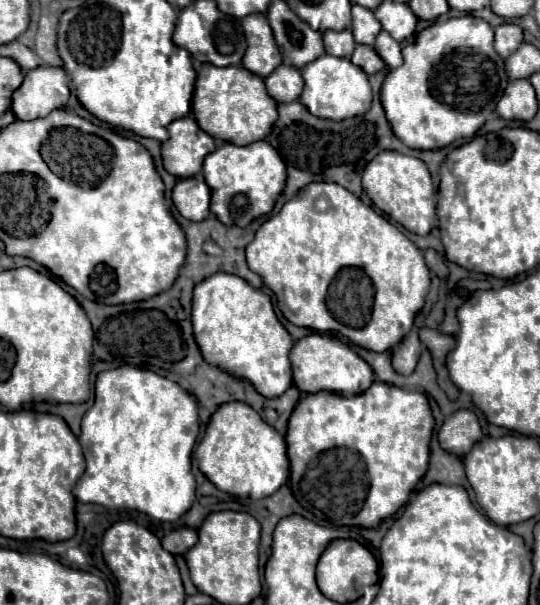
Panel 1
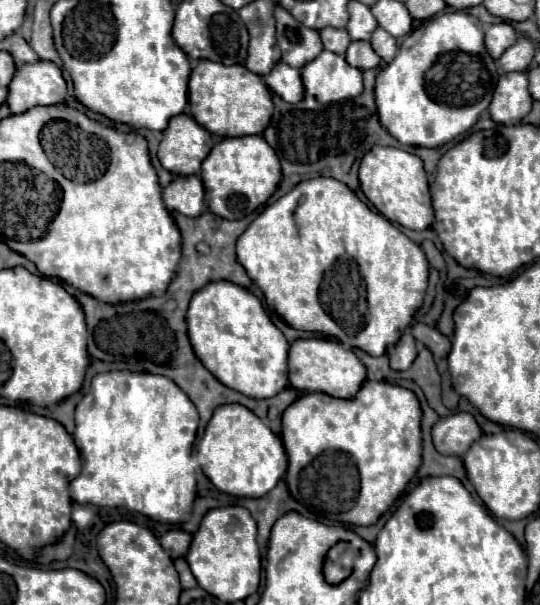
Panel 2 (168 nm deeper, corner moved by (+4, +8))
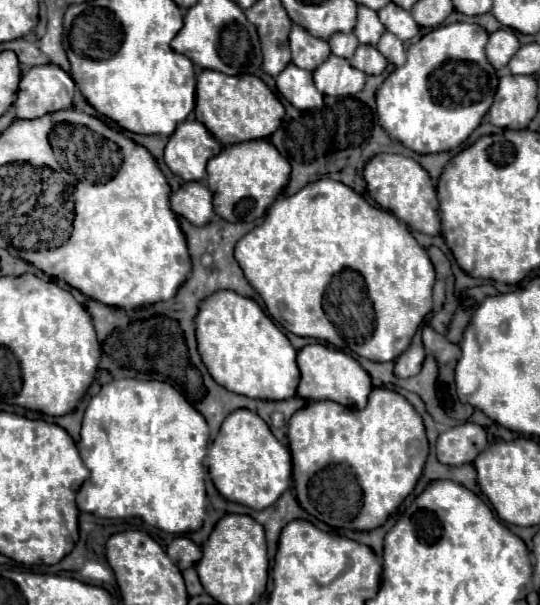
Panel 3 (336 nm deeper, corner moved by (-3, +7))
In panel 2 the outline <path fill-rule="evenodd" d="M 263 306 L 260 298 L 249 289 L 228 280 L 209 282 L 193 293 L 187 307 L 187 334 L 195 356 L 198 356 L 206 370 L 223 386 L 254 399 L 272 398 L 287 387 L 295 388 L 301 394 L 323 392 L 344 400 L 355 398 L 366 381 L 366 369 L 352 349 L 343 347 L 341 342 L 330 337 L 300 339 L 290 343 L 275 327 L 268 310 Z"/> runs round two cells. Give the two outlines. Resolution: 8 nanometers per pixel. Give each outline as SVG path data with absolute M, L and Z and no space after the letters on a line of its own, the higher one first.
M228 280L209 282L193 293L186 315L195 356L223 386L249 398L267 399L286 390L290 342L275 327L260 298Z
M330 337L307 338L290 343L288 352L288 379L290 387L295 388L301 394L306 392L323 392L329 396L334 396L334 398L350 400L355 398L355 395L361 389L361 385L366 381L366 369L352 349L343 347L337 339Z

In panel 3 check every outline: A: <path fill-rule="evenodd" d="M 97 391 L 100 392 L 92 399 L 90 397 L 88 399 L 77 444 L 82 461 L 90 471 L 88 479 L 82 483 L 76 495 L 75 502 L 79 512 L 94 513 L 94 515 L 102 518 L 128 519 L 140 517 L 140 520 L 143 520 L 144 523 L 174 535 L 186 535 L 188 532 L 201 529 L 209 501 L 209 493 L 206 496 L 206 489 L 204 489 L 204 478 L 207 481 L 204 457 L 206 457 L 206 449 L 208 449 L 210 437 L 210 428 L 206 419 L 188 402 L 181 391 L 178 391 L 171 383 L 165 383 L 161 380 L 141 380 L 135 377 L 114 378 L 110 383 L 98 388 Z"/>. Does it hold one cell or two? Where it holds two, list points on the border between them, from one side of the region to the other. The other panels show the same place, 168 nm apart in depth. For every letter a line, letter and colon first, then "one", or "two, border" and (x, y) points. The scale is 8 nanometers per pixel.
A: one

